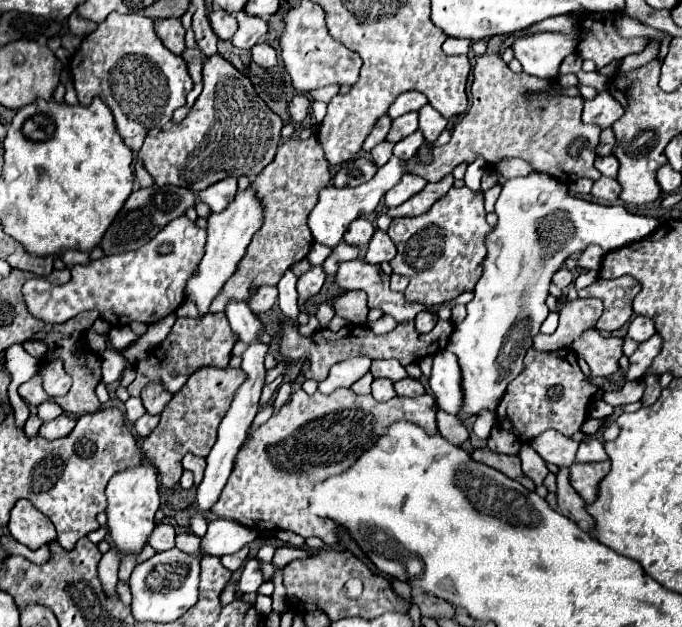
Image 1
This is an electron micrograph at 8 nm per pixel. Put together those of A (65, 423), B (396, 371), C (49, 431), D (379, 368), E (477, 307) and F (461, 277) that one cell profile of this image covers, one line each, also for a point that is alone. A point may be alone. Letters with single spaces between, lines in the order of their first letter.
A C
B D
E
F

